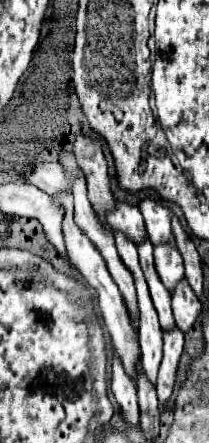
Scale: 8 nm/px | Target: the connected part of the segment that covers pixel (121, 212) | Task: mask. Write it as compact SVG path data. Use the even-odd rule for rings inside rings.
M123 202L115 204L115 210L107 214L107 222L113 230L125 230L129 238L133 238L133 244L137 246L137 238L145 234L145 222L137 206L129 206Z

